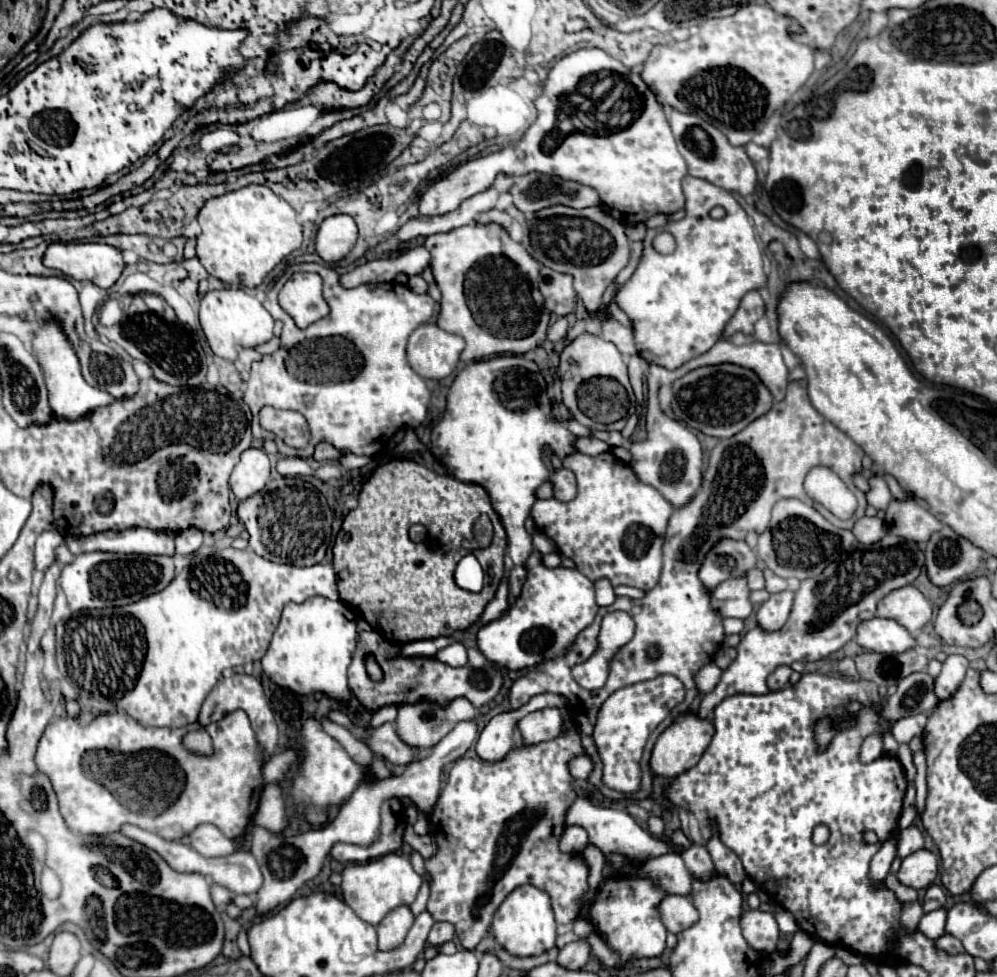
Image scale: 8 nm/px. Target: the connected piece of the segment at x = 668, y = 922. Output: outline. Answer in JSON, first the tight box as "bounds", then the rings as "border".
{"bounds":[660,894,698,934],"border":[[[670,894],[662,900],[660,914],[664,926],[674,934],[690,928],[698,920],[698,912],[692,900],[688,896],[678,896],[678,894]]]}

